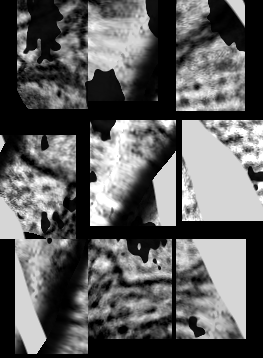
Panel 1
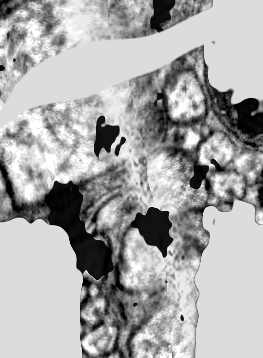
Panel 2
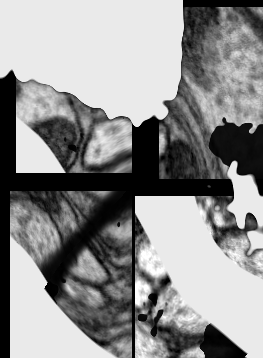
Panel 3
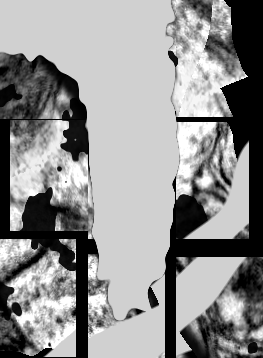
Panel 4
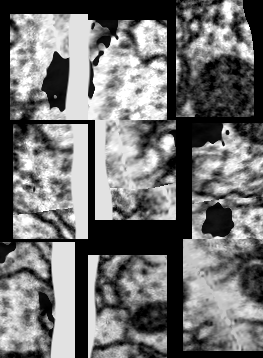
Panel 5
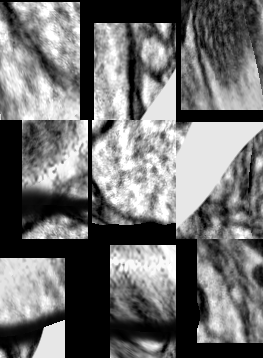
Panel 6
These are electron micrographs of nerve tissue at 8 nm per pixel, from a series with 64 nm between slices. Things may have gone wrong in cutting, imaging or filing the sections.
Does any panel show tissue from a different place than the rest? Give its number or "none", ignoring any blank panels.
5

